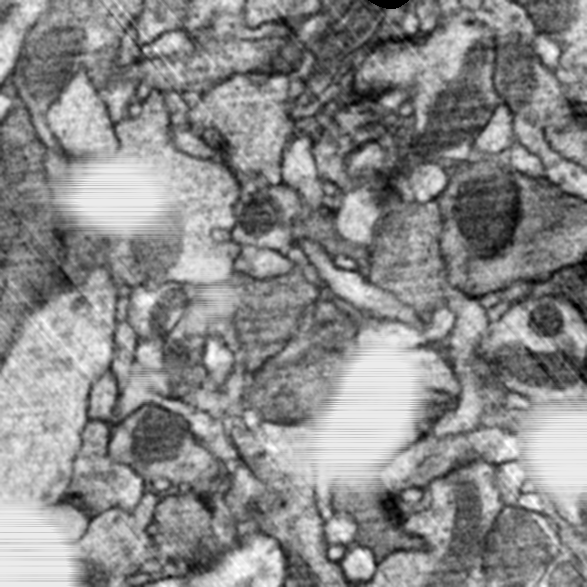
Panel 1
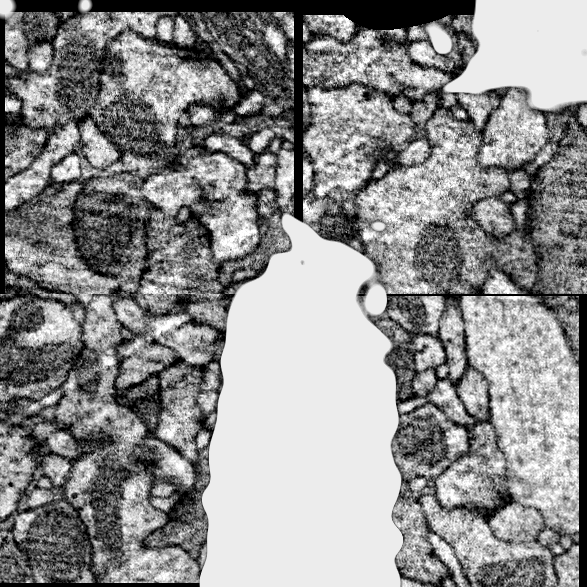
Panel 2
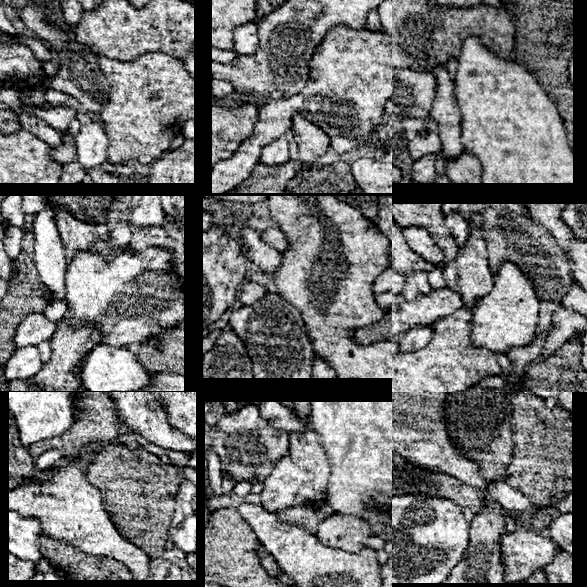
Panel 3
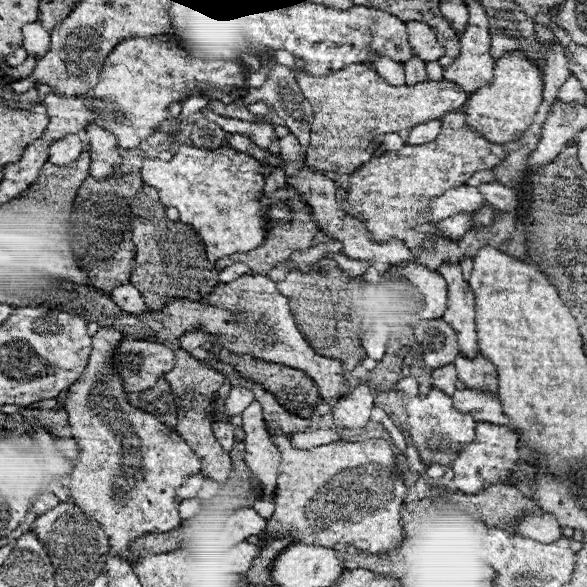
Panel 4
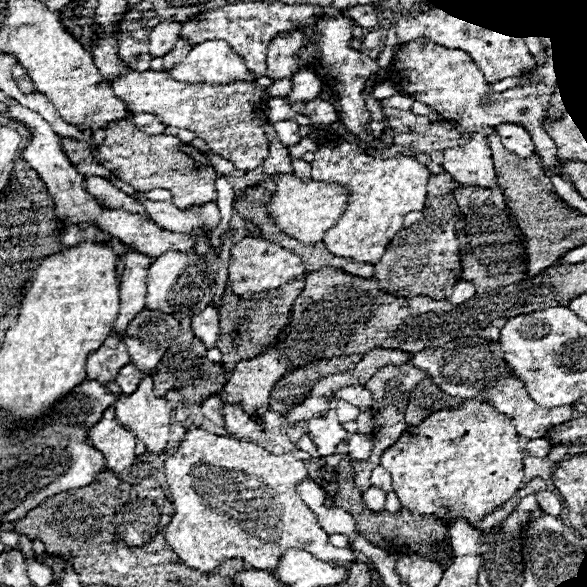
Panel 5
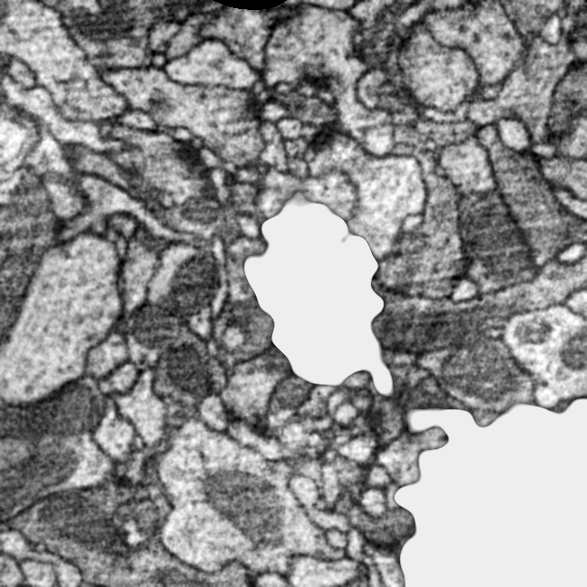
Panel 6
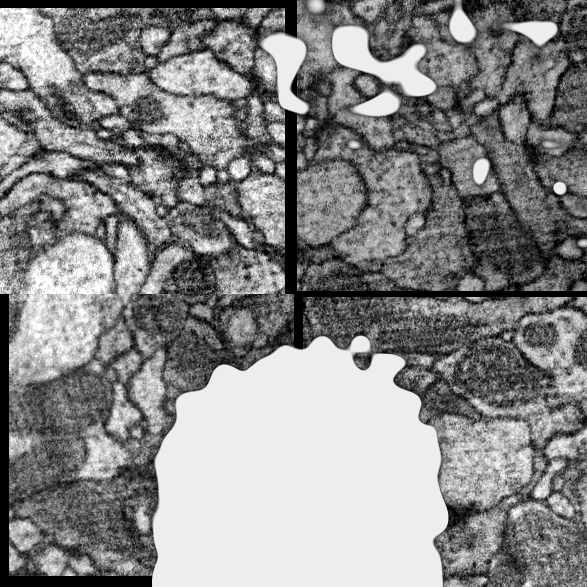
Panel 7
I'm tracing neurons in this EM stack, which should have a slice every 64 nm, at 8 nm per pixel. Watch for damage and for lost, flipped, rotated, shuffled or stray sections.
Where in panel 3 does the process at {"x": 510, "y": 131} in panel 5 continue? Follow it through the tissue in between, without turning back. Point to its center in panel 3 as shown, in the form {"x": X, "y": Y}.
{"x": 273, "y": 154}

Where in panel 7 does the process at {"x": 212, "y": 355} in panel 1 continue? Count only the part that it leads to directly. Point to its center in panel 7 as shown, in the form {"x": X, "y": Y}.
{"x": 206, "y": 312}

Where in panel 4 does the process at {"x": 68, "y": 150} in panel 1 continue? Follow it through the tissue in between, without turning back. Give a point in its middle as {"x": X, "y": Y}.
{"x": 501, "y": 113}

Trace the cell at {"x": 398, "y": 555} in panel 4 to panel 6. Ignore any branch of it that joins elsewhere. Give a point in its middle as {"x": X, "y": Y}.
{"x": 111, "y": 533}

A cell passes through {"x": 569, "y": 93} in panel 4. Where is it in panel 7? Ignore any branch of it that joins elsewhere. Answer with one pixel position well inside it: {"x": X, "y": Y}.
{"x": 11, "y": 79}

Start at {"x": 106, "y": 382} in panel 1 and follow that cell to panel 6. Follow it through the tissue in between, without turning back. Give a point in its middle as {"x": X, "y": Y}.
{"x": 109, "y": 355}

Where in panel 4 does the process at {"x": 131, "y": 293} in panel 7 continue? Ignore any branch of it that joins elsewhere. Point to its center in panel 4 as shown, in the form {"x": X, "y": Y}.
{"x": 459, "y": 314}

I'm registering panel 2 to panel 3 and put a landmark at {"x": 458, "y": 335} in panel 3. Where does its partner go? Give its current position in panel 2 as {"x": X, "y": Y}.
{"x": 467, "y": 145}

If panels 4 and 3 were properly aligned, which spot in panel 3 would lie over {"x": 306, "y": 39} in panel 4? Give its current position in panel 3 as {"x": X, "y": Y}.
{"x": 108, "y": 26}

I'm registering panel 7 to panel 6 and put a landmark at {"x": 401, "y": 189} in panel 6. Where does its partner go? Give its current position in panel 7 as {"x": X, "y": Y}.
{"x": 404, "y": 186}

